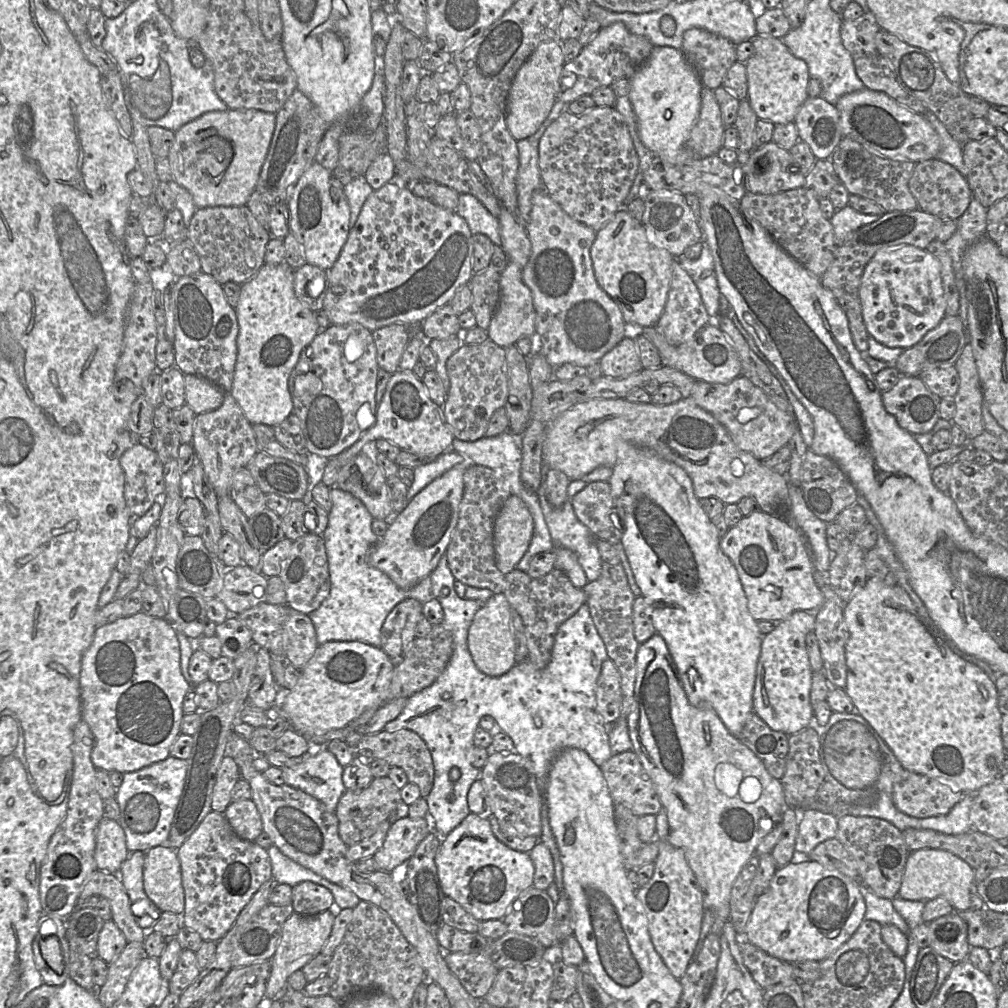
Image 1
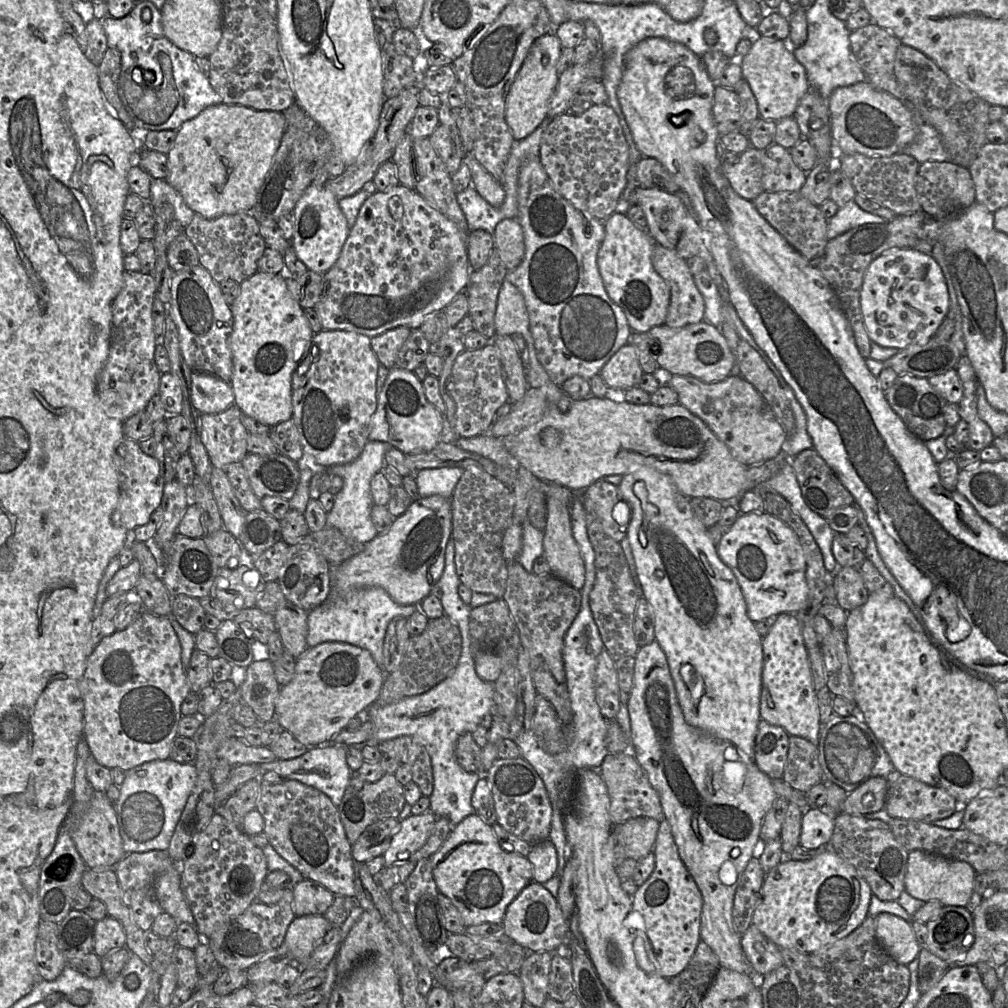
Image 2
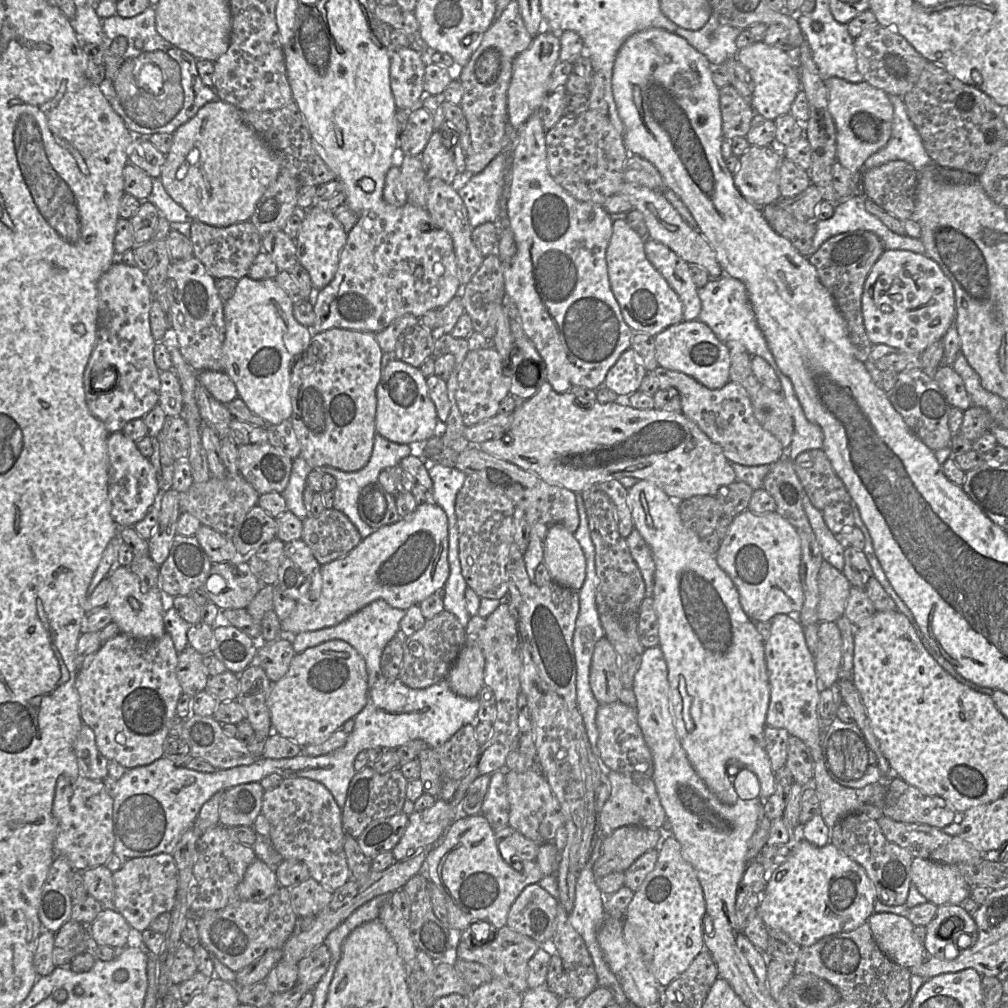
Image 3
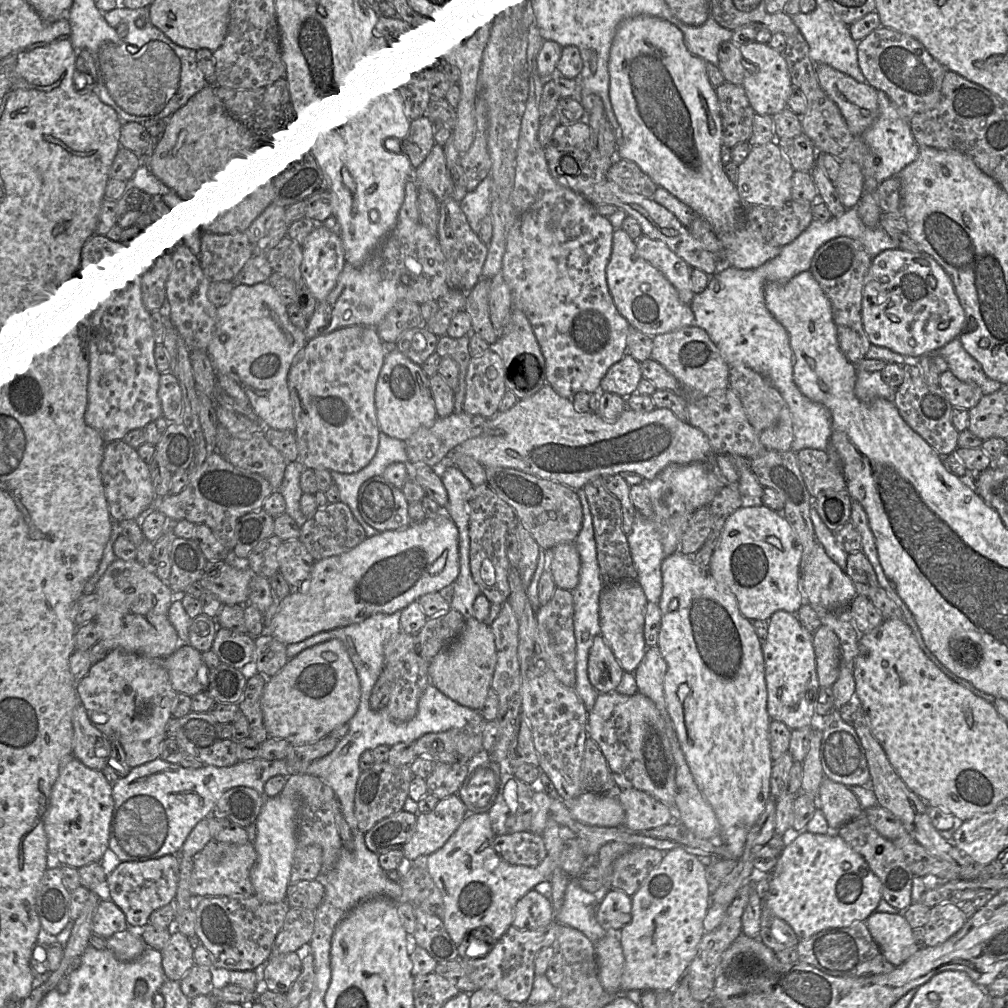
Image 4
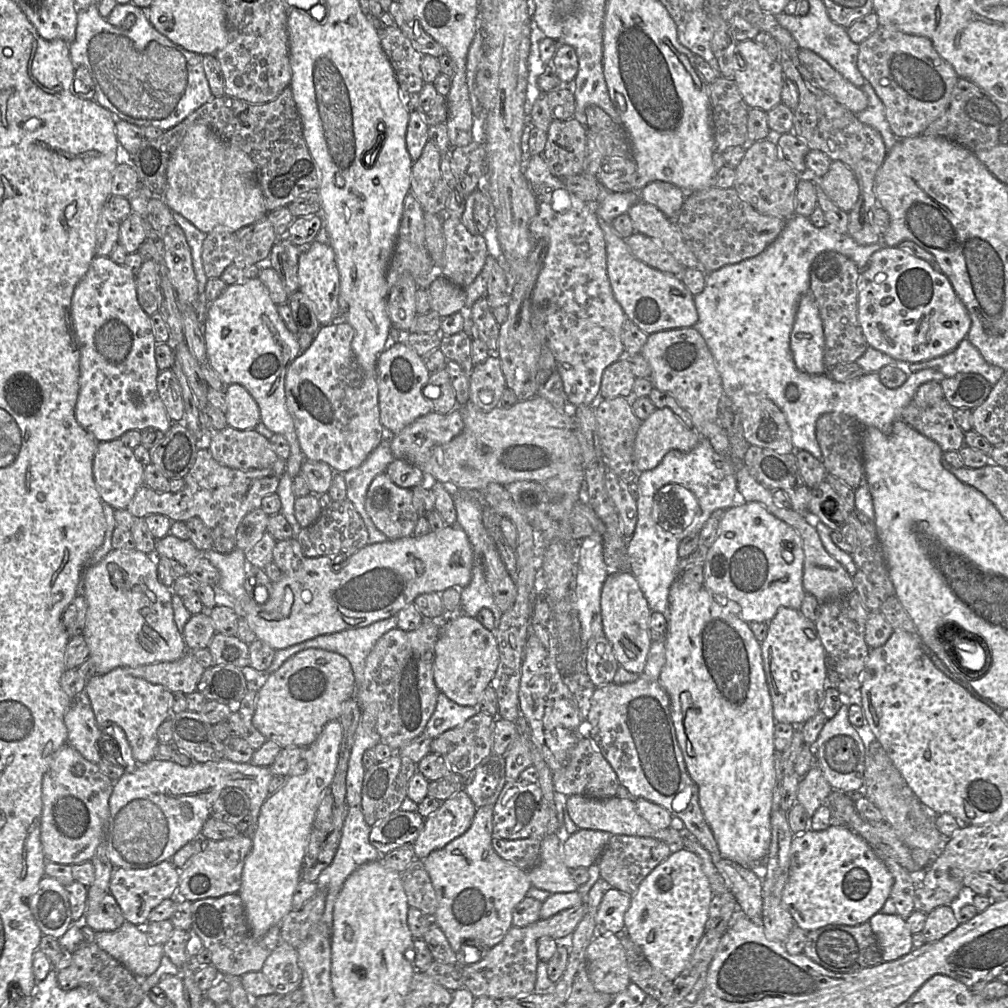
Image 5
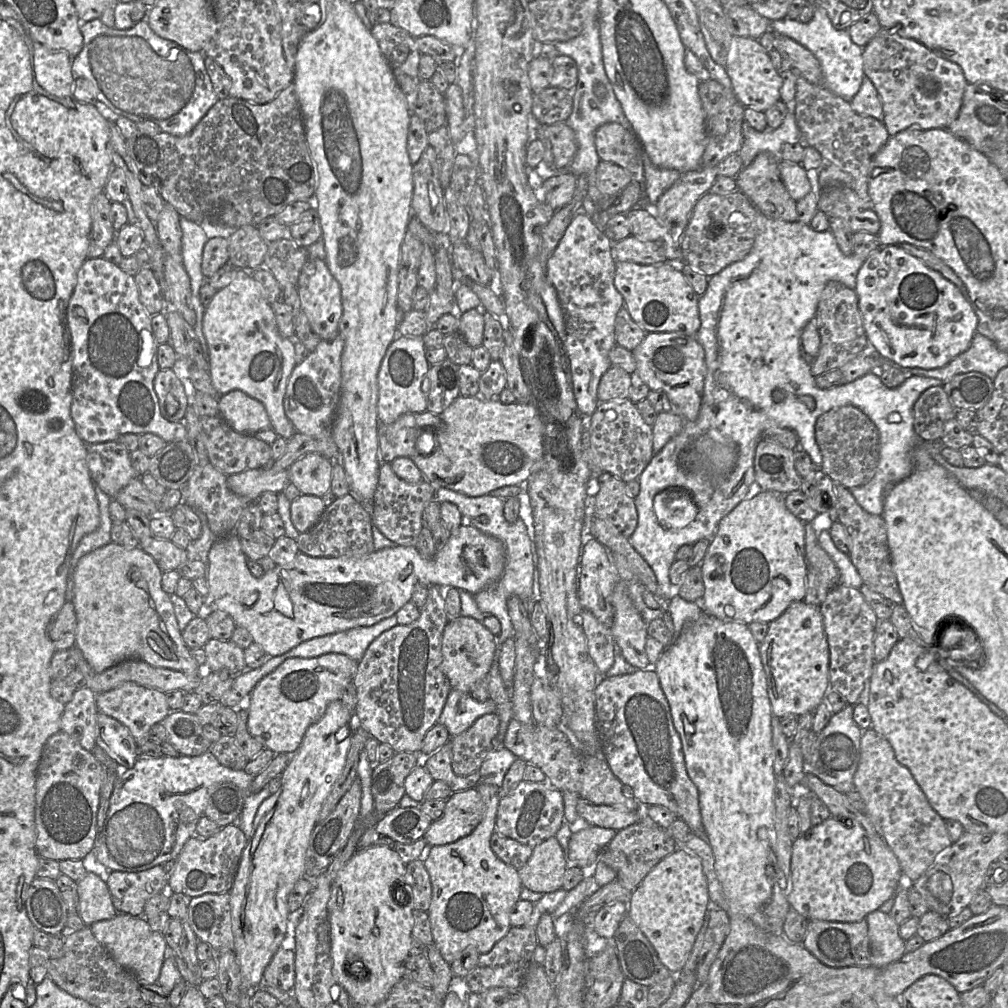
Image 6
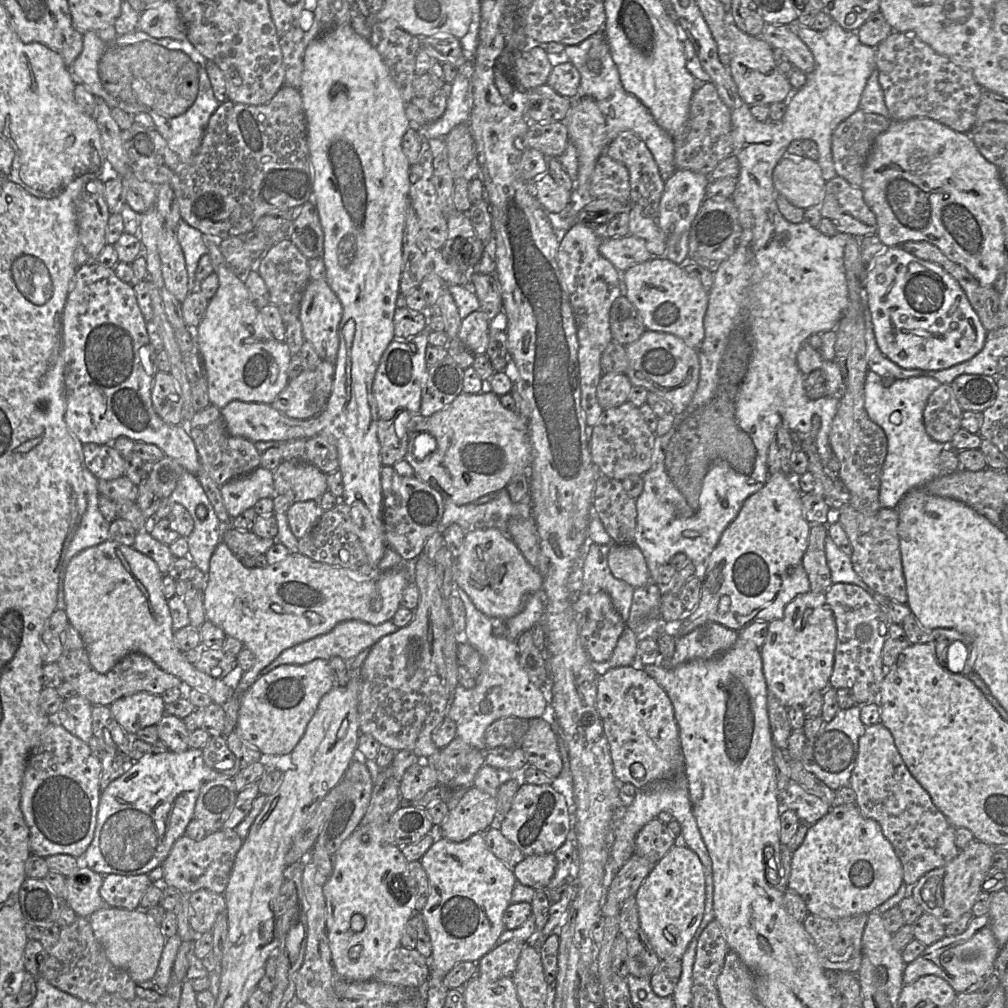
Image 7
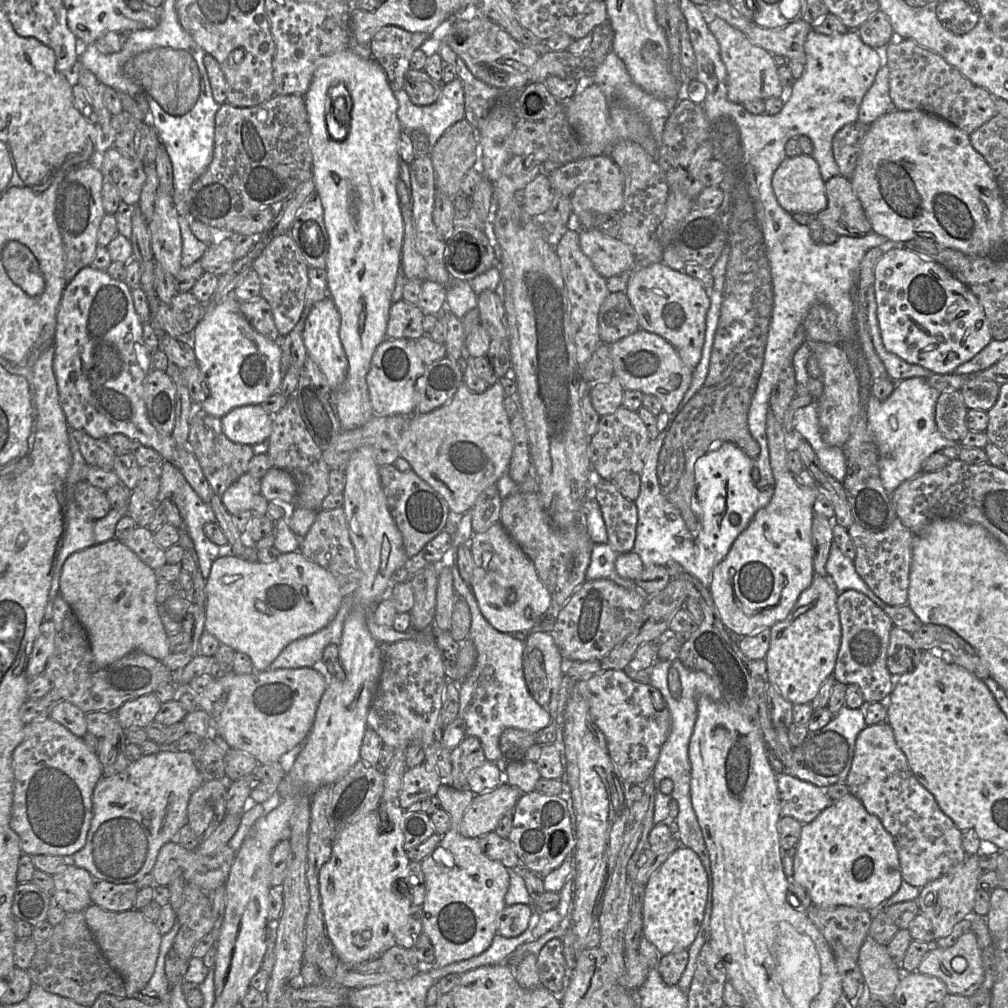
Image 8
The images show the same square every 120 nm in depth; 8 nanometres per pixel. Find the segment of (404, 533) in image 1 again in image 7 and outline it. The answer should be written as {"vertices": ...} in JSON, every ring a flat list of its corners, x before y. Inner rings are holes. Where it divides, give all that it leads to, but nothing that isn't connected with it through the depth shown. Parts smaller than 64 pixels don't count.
{"vertices":[[476,528,465,533,461,552,456,559,453,558,453,581,466,592,478,610,490,618,506,620,523,609,531,594,542,590,544,577,529,564,508,532,497,528],[221,541,215,548,209,564,209,570,206,575,205,587,202,591,203,593,203,605,206,620,209,620,214,625,220,627,227,636,234,637,238,639,245,648,248,648,255,656,255,663,252,668,244,672,241,676,241,680,233,691,232,696,223,704,223,709,225,711,225,726,222,732,222,735,227,738,229,734,236,728,238,711,240,708,240,701,242,695,251,687,251,685,258,679,261,675,262,669,267,665,273,662,282,651,293,647,299,643,305,642,309,639,312,639,316,636,323,635,331,631,338,623,347,621,347,620,360,620,372,625,379,625,385,621,392,620,396,611,400,607,400,600,402,598,402,593,404,589,410,584,415,583,410,581,409,575,404,569,404,562,400,563,398,566,387,569,385,571,374,571,370,574,361,574,357,571,343,568,340,566,329,565,326,563,315,561,299,552,291,552,283,561,277,562,273,565,268,565,264,568,254,567,247,568,242,565,238,557,228,548,228,546]]}

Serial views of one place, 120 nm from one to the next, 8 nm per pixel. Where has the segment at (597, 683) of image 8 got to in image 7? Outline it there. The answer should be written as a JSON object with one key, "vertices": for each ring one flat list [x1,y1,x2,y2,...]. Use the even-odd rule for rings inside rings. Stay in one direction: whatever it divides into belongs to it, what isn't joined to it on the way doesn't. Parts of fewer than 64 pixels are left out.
{"vertices":[[619,666,600,675,596,709,609,744,617,780,642,790,684,772,684,753,673,704,665,690,642,667],[634,764,644,767,642,779,632,775]]}

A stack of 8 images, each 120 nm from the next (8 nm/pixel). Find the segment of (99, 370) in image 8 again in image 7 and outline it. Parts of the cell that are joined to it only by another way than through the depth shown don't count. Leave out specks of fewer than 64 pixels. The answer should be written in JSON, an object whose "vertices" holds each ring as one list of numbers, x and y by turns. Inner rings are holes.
{"vertices":[[99,263,78,267,62,314,63,373,66,388,65,422,82,443,110,444,120,436,157,445,185,471,196,475,200,461,186,426,164,422,154,411,151,390,157,368,157,351,151,345,146,321,139,309,133,286,120,280,113,268]]}

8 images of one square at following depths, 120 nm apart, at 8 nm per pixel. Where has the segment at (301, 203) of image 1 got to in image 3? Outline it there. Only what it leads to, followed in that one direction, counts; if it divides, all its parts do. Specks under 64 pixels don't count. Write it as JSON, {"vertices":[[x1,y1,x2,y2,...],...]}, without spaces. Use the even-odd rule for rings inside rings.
{"vertices":[[312,206,304,212,300,230,294,241,298,262,307,270,314,289,321,290,335,276,340,253,347,241,347,233,333,215,333,211]]}

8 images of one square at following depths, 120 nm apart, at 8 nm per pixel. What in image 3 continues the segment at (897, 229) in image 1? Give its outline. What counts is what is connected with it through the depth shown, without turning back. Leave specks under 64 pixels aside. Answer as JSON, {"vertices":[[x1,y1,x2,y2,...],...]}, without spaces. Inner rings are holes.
{"vertices":[[856,230,830,237,814,253,807,256,808,261,816,268,821,283,832,294,845,318,854,356,862,363,869,359,873,344,870,342,864,327,861,297,865,280,884,251,883,242,875,233]]}

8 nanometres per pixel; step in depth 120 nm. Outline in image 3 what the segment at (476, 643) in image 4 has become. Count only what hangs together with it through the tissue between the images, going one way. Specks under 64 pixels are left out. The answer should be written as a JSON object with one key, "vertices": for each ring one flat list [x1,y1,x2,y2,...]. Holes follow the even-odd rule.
{"vertices":[[467,645,450,668,446,680,453,692,466,698,476,698,485,686,485,659,478,645]]}

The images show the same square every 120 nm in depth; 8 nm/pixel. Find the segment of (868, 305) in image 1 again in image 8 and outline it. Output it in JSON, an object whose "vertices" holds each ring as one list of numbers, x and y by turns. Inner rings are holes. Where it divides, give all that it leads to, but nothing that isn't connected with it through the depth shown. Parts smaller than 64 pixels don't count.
{"vertices":[[889,244,889,246,884,249,884,253,878,260,874,269,874,292,876,299,877,320,885,349,905,362,921,366,930,370,933,374,953,374,958,366,975,357,992,340,989,324,983,308,977,297,970,291,970,289,959,281,954,275,952,275,946,268,933,260,924,258,912,251,907,250,904,245]]}

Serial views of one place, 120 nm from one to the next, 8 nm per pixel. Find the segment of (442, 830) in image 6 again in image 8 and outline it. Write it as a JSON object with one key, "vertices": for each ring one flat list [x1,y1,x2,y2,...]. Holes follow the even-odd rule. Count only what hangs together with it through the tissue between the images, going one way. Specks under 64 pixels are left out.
{"vertices":[[508,783,475,794,463,814,459,825,460,834,467,838,479,838,495,831,500,819,514,810,522,794,525,793]]}

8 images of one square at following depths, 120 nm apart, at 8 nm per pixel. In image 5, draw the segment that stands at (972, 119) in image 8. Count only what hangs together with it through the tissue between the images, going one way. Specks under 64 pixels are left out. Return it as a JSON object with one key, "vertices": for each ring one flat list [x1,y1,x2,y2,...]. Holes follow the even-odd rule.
{"vertices":[[882,27,859,45,857,68,885,107,886,119,897,139,923,134,947,110,959,79,928,38]]}

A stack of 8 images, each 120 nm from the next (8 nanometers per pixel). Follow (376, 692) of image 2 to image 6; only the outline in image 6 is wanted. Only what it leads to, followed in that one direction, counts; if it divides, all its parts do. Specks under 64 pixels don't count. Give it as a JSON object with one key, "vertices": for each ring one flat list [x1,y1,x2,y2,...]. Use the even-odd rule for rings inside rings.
{"vertices":[[339,653,314,658,292,657,262,678,249,695,249,733,275,754,292,755,307,728,325,713,329,703,341,700,345,686,354,679,358,662]]}

